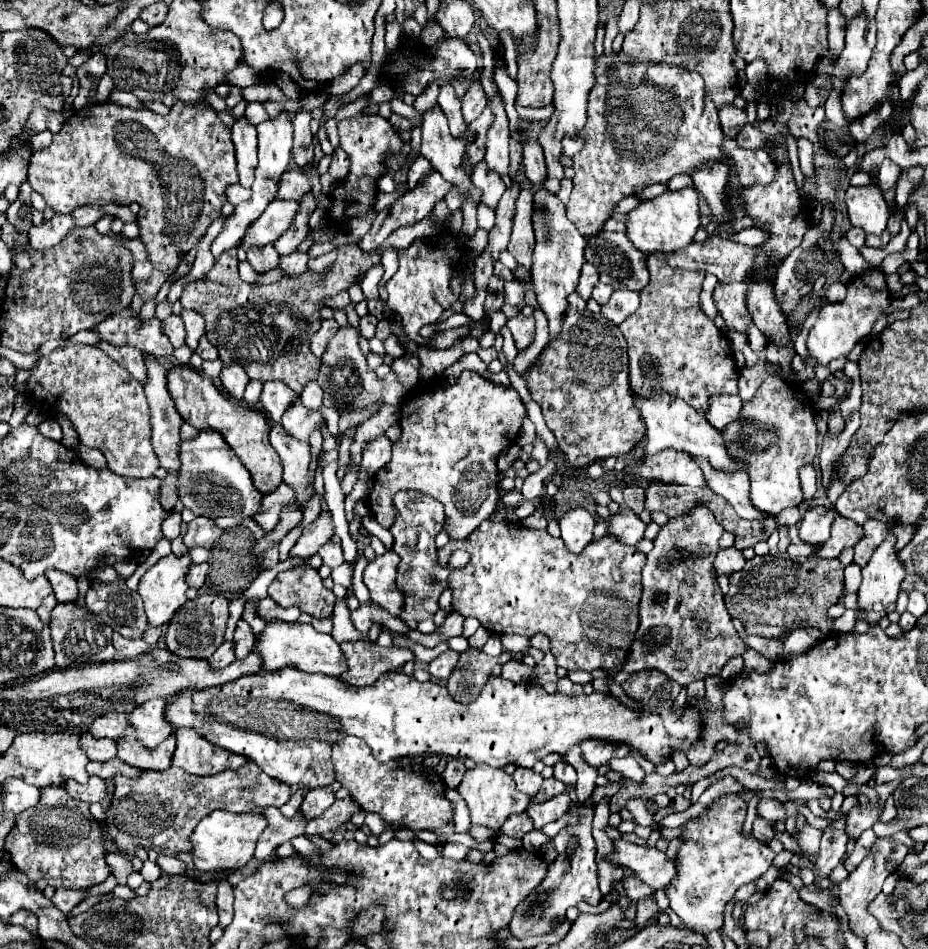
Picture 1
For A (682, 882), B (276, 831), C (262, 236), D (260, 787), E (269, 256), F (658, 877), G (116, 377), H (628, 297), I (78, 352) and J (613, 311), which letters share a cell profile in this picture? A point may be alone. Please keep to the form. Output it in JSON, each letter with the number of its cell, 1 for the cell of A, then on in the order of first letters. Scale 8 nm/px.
{"A":1,"B":2,"C":3,"D":4,"E":5,"F":6,"G":7,"H":8,"I":7,"J":8}

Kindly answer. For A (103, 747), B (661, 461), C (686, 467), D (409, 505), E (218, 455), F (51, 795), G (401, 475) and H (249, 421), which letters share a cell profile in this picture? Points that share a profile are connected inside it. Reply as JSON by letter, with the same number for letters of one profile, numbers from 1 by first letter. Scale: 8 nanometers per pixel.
{"A":1,"B":2,"C":2,"D":3,"E":4,"F":5,"G":6,"H":7}

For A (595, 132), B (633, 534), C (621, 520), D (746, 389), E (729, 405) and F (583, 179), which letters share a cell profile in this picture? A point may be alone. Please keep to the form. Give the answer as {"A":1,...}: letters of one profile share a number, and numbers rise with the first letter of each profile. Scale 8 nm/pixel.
{"A":1,"B":2,"C":2,"D":3,"E":4,"F":1}

